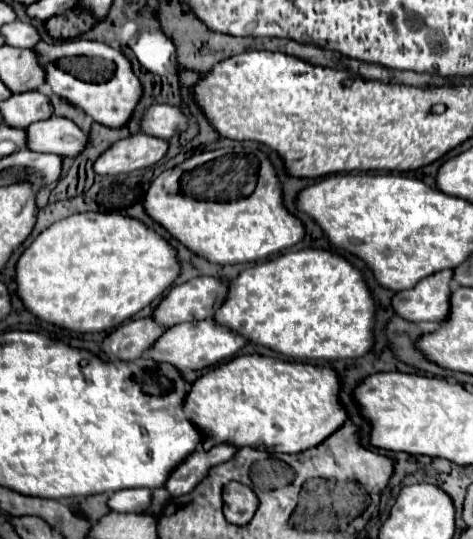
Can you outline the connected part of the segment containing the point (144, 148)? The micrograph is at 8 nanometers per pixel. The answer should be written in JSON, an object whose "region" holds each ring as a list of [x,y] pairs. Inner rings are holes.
{"region":[[[144,133],[130,135],[110,145],[94,163],[96,175],[118,175],[134,169],[146,169],[158,163],[168,151],[168,141]]]}

